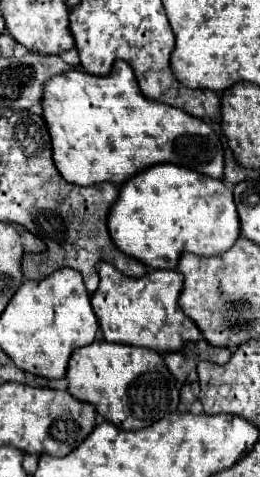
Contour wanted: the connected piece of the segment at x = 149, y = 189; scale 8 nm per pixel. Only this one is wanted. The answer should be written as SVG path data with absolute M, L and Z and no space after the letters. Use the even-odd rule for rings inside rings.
M161 163L125 181L119 199L109 213L113 243L151 269L175 269L183 251L195 255L219 255L241 233L231 189L213 177L199 175L171 163Z

